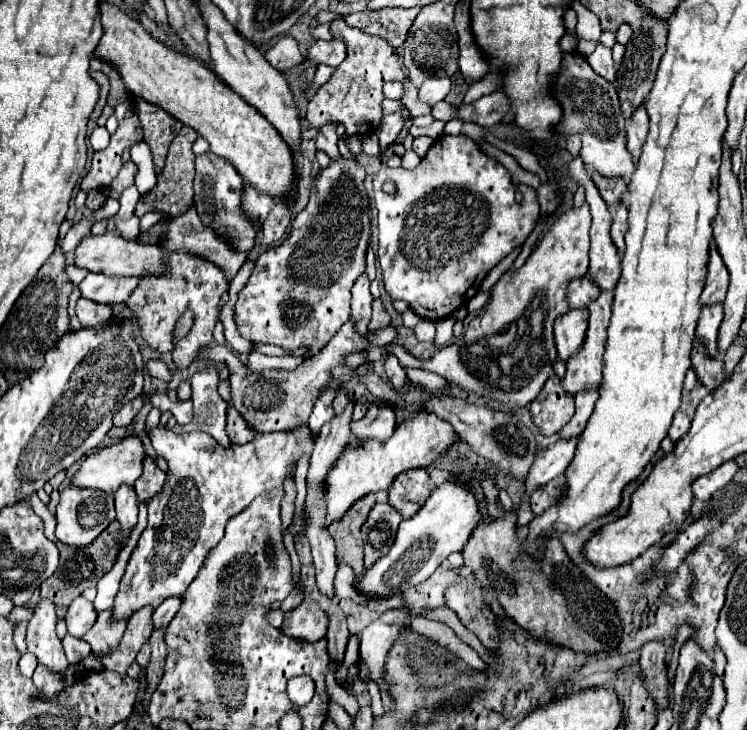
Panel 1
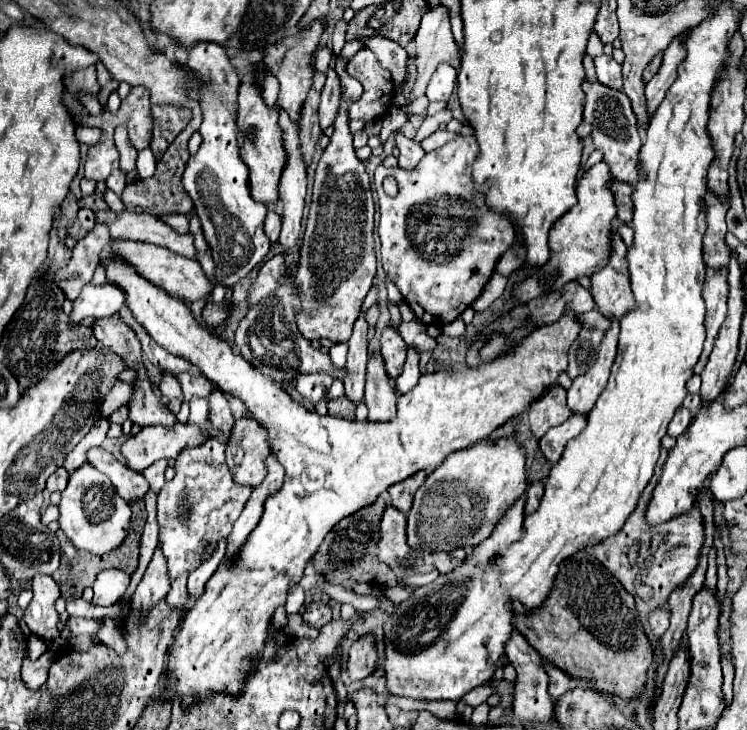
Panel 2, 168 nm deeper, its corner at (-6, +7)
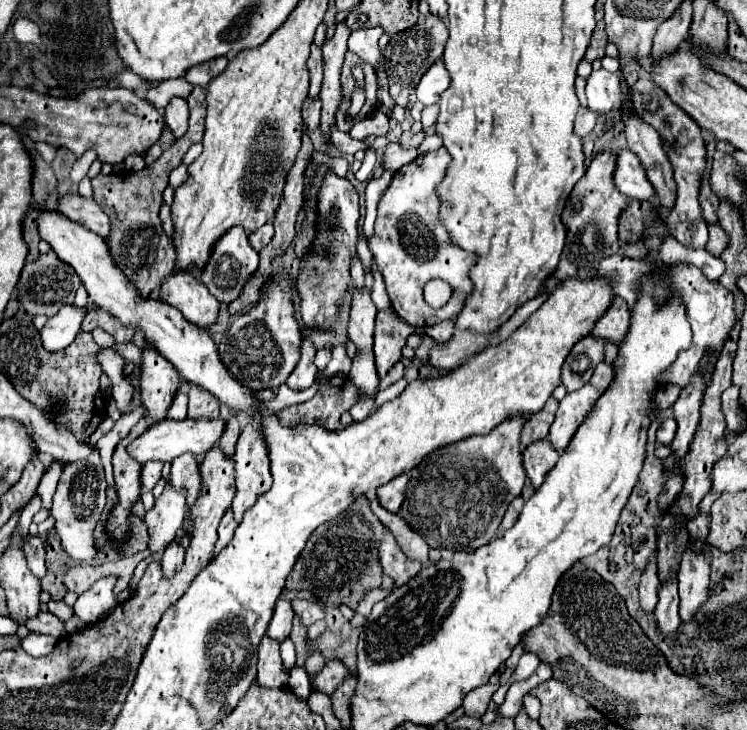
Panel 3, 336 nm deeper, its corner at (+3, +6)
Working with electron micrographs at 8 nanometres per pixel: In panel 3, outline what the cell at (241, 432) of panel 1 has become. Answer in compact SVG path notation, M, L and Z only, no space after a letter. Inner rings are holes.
M192 386L188 392L188 416L190 418L218 418L220 416L220 402L206 390Z

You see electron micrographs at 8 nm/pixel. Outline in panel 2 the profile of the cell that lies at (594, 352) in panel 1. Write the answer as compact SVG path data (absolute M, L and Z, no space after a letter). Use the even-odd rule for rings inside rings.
M613 321L611 329L607 331L607 335L603 339L595 365L587 371L587 375L577 377L571 385L571 389L567 391L567 407L575 415L589 413L593 409L595 401L599 399L599 395L603 393L607 379L611 375L611 365L617 355L617 335L619 335L619 323Z

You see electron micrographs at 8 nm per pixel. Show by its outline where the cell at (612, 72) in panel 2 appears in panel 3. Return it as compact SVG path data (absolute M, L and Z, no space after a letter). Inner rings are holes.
M604 68L594 70L586 82L586 96L588 96L588 108L594 112L608 114L610 110L618 108L622 100L618 74L612 74Z

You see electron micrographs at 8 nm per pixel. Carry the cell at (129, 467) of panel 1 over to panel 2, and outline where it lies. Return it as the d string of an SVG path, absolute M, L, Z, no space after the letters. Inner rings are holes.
M175 423L173 427L147 425L147 427L141 429L139 435L129 437L129 439L123 443L121 453L123 453L123 457L127 459L127 465L129 465L133 471L143 471L143 469L147 469L151 463L155 463L157 459L177 459L177 455L179 455L183 449L199 447L199 445L203 445L207 439L209 439L209 433L207 433L207 431L199 429L197 425L189 425L189 423Z

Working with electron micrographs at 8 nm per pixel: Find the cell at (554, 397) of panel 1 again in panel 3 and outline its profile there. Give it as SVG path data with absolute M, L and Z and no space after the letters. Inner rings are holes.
M548 398L546 406L538 414L532 414L532 416L526 418L526 422L522 426L522 436L520 436L522 446L528 446L534 440L540 440L540 438L548 436L548 430L550 430L552 422L554 422L556 408L558 408L558 400L556 398Z

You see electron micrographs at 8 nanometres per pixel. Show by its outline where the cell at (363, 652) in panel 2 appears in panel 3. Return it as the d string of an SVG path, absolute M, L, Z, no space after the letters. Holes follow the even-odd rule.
M330 660L330 662L326 662L326 666L322 668L322 672L318 674L318 678L314 680L312 686L314 686L314 690L320 690L330 696L338 688L338 684L342 684L346 680L346 674L350 674L350 672L342 660Z

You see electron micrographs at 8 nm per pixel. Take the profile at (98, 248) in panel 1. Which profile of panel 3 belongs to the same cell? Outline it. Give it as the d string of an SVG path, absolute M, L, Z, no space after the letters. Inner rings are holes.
M178 270L160 282L160 298L178 308L186 320L206 328L216 322L220 302L188 270Z

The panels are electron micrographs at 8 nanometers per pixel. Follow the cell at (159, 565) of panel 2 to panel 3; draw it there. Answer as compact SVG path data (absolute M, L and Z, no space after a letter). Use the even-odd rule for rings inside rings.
M166 486L162 496L156 500L154 508L146 512L144 522L150 534L148 550L152 552L152 558L160 556L174 542L176 532L184 520L184 506L184 494Z

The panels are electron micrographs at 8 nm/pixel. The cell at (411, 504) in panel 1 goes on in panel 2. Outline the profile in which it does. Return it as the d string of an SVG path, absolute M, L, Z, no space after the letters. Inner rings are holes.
M415 473L415 477L407 477L407 481L401 481L399 485L391 485L391 489L389 489L391 501L389 503L395 509L399 509L401 513L407 513L411 509L413 495L423 485L423 481L425 481L425 473Z

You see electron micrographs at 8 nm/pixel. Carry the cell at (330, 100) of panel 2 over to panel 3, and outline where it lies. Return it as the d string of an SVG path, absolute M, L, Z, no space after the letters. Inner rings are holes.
M316 44L312 46L312 54L308 58L308 70L310 70L310 92L308 92L308 98L316 100L318 92L320 92L320 84L322 84L322 52L320 52L320 48Z

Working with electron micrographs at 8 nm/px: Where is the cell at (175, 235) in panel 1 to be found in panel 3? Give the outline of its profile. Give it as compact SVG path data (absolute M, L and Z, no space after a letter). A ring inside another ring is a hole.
M70 194L60 200L58 212L62 212L66 218L86 226L88 230L96 232L102 238L110 238L110 216L94 202L88 198L82 198L78 194Z

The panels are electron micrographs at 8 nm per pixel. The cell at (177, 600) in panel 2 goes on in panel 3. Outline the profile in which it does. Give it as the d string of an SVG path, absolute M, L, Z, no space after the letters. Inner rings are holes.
M178 540L172 542L172 546L166 548L166 554L162 554L162 574L166 574L166 578L172 578L178 568L182 568L182 562L184 562L184 550L182 546L178 548Z

